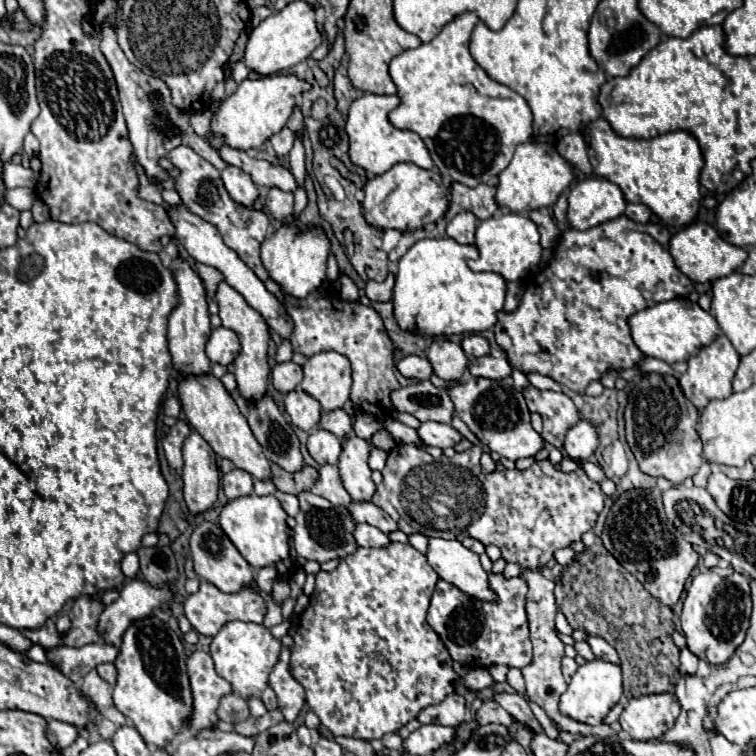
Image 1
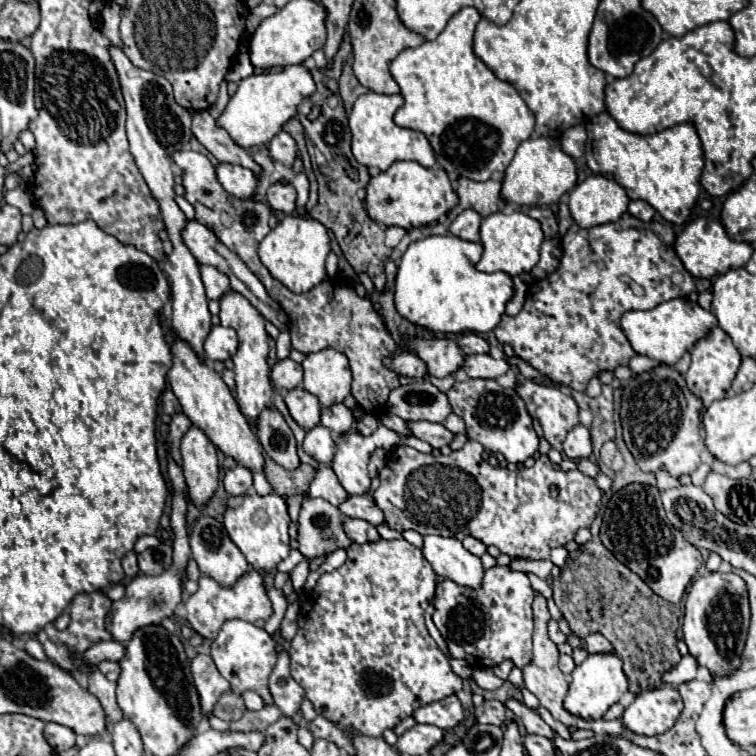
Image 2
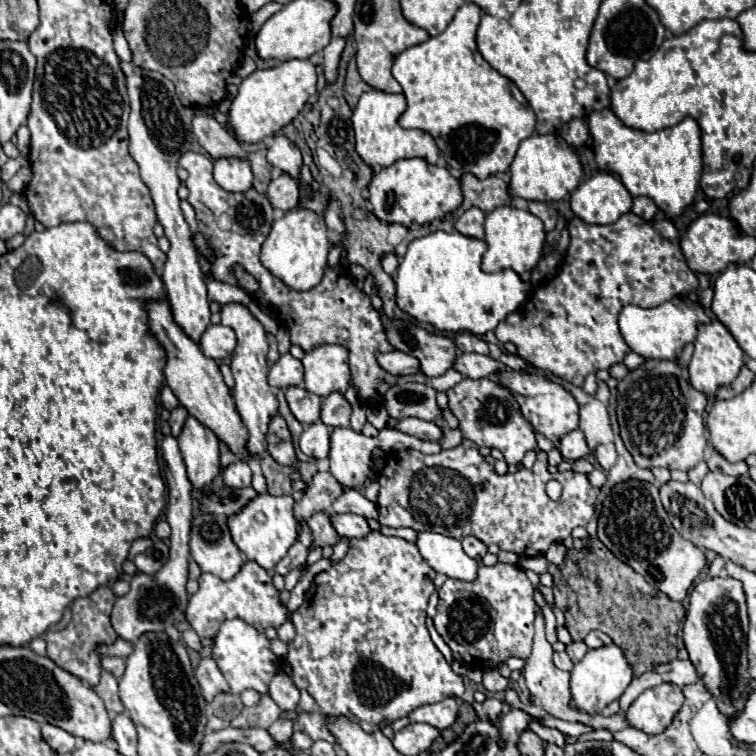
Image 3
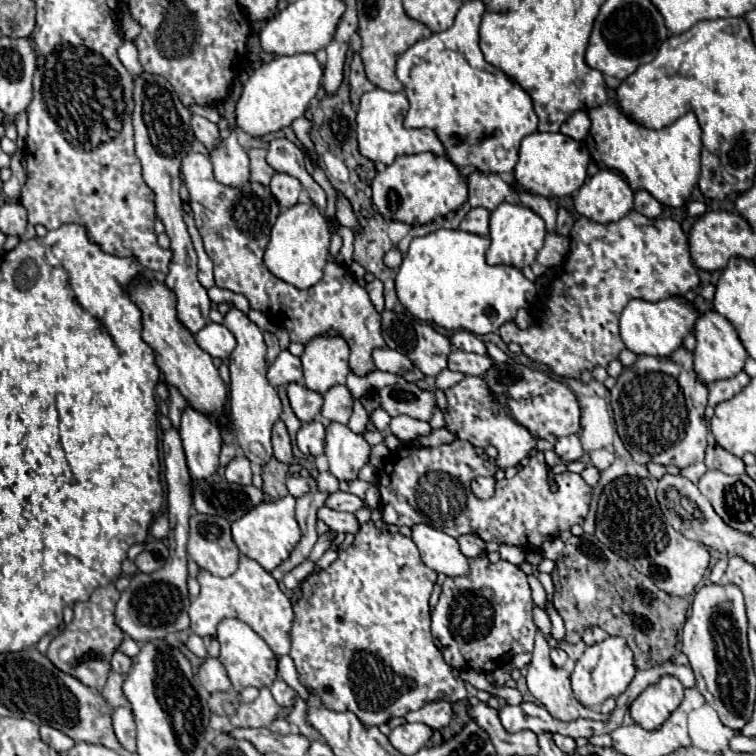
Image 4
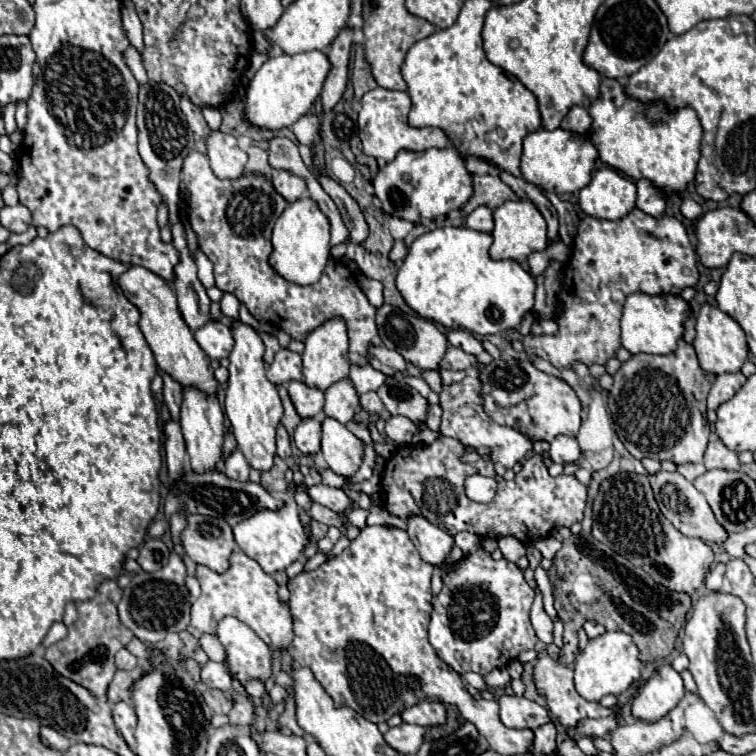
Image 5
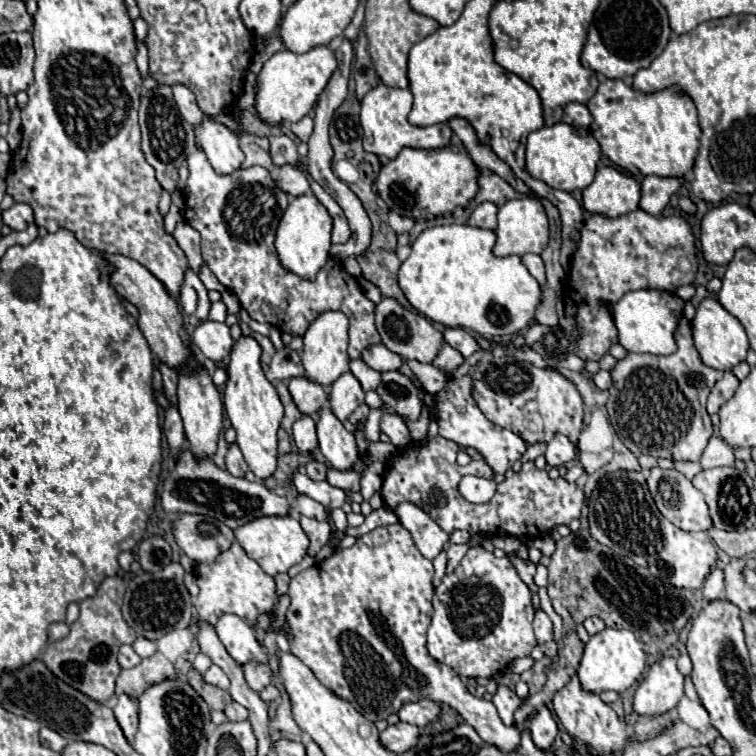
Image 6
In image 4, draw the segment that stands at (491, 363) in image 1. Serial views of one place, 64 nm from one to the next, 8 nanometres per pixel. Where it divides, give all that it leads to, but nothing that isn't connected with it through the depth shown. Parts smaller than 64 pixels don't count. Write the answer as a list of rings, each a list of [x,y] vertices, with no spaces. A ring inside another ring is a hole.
[[[452,350],[448,356],[448,368],[462,372],[466,376],[484,376],[488,368],[492,366],[490,356],[480,356],[480,354],[470,354],[464,350]]]

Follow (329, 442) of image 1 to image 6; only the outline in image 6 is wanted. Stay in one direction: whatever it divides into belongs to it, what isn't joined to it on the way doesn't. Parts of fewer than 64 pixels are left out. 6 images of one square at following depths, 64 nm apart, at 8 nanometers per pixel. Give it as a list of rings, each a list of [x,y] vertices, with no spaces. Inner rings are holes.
[[[302,416],[294,424],[294,442],[300,452],[314,452],[318,448],[316,440],[316,422],[310,416]]]

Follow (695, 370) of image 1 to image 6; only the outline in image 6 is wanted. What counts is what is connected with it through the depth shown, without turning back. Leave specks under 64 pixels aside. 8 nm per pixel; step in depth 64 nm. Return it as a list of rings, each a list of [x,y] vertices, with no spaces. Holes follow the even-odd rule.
[[[712,296],[704,298],[696,310],[696,316],[692,320],[692,330],[696,328],[696,350],[700,354],[700,360],[716,370],[732,370],[738,362],[746,360],[748,352],[748,338],[744,332],[744,326],[738,318],[734,318],[730,312],[726,312],[720,302]]]

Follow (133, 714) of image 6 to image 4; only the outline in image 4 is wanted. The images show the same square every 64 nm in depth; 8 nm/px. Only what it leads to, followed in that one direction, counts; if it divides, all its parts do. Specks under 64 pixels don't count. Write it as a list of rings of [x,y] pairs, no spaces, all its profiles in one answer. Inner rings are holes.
[[[116,708],[112,712],[112,722],[114,722],[114,734],[122,748],[130,754],[136,752],[136,724],[130,708]]]

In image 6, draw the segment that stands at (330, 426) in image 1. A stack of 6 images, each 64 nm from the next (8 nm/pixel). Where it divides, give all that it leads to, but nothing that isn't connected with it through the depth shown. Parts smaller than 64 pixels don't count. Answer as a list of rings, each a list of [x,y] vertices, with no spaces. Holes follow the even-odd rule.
[[[348,372],[330,386],[328,400],[332,414],[344,422],[364,402],[364,390],[360,388],[360,382]]]

